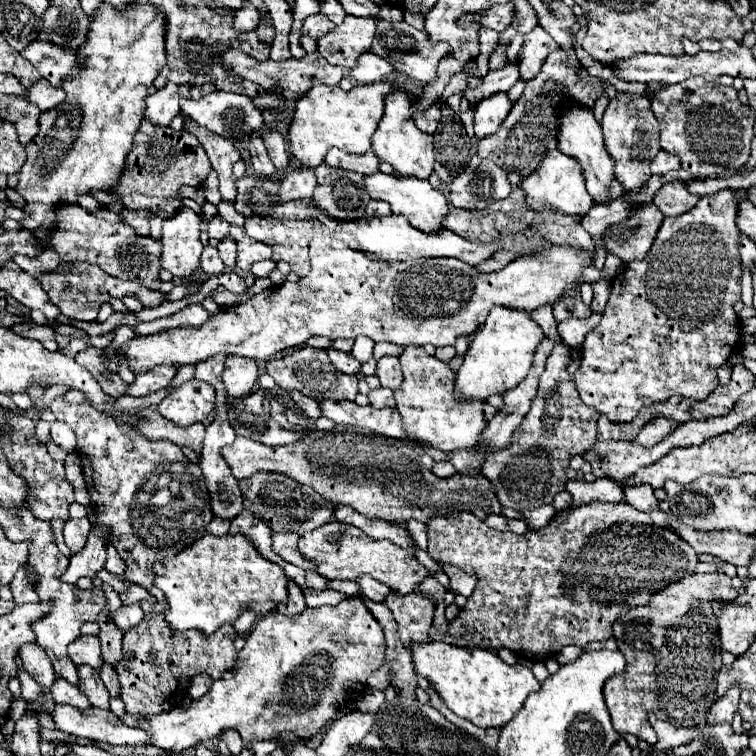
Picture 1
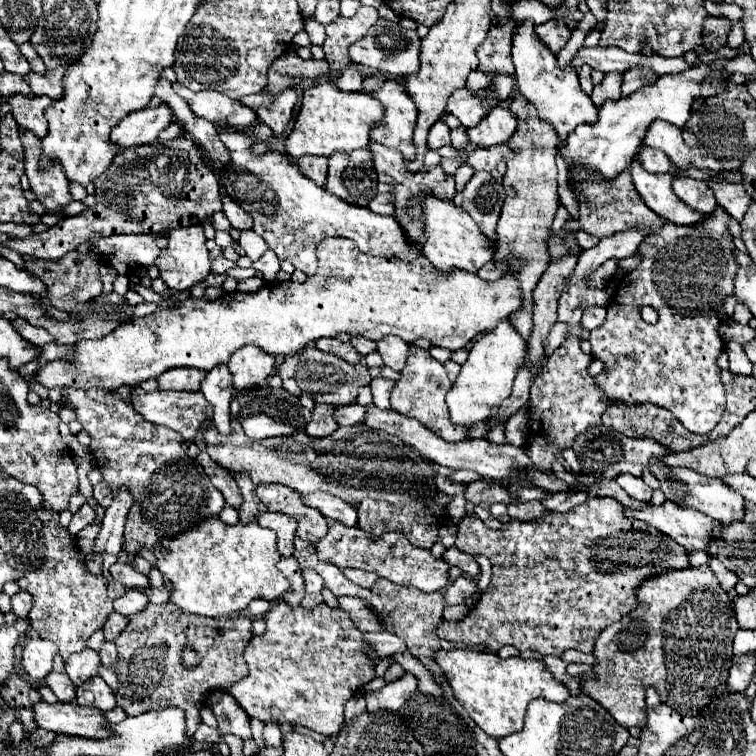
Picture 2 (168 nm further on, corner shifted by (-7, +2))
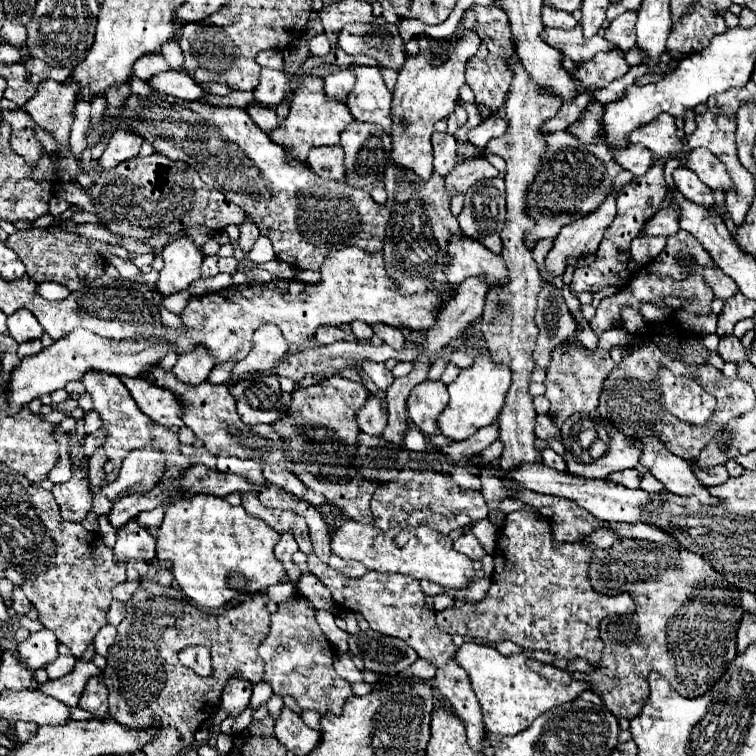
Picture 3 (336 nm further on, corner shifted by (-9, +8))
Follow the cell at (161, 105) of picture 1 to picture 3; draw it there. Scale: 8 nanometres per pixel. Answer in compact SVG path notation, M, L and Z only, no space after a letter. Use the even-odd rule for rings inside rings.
M116 130L114 136L110 138L104 154L98 158L98 166L102 170L112 170L116 164L138 156L142 142L144 140L140 136L136 136L136 134L132 134L132 132Z

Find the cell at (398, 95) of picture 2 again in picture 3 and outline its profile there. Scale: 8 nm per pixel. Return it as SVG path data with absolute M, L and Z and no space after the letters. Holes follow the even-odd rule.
M354 66L356 84L348 94L348 110L360 122L378 124L382 130L390 134L392 118L390 118L390 104L392 92L382 82L382 74L378 66Z

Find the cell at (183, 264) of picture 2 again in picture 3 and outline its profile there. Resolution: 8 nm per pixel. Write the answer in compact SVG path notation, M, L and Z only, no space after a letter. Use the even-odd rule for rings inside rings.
M180 238L168 244L162 250L162 256L164 256L164 268L160 270L160 278L154 284L154 292L170 296L188 288L192 282L200 278L202 254L192 244L190 238Z

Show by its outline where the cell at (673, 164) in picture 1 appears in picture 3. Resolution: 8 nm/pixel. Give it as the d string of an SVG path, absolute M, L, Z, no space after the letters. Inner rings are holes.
M628 144L624 152L614 152L614 158L622 168L628 168L634 176L642 176L644 172L648 172L654 160L652 152L642 144Z

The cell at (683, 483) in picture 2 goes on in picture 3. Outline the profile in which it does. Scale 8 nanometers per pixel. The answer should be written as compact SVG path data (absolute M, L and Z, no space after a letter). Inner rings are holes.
M648 438L636 440L634 444L642 446L640 464L646 466L648 472L652 472L670 494L696 496L702 504L716 504L716 498L708 494L708 488L694 478L690 464L684 458L678 458L668 452L668 448L660 444L660 440Z

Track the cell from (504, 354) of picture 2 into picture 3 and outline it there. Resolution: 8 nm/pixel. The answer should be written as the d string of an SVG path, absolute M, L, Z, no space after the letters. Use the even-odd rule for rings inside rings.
M480 352L474 358L474 366L468 370L460 370L458 378L448 386L450 402L438 418L440 434L454 442L460 442L460 440L470 438L480 428L496 422L504 408L504 396L510 388L510 380L512 380L512 374L508 368L496 366L490 352Z

